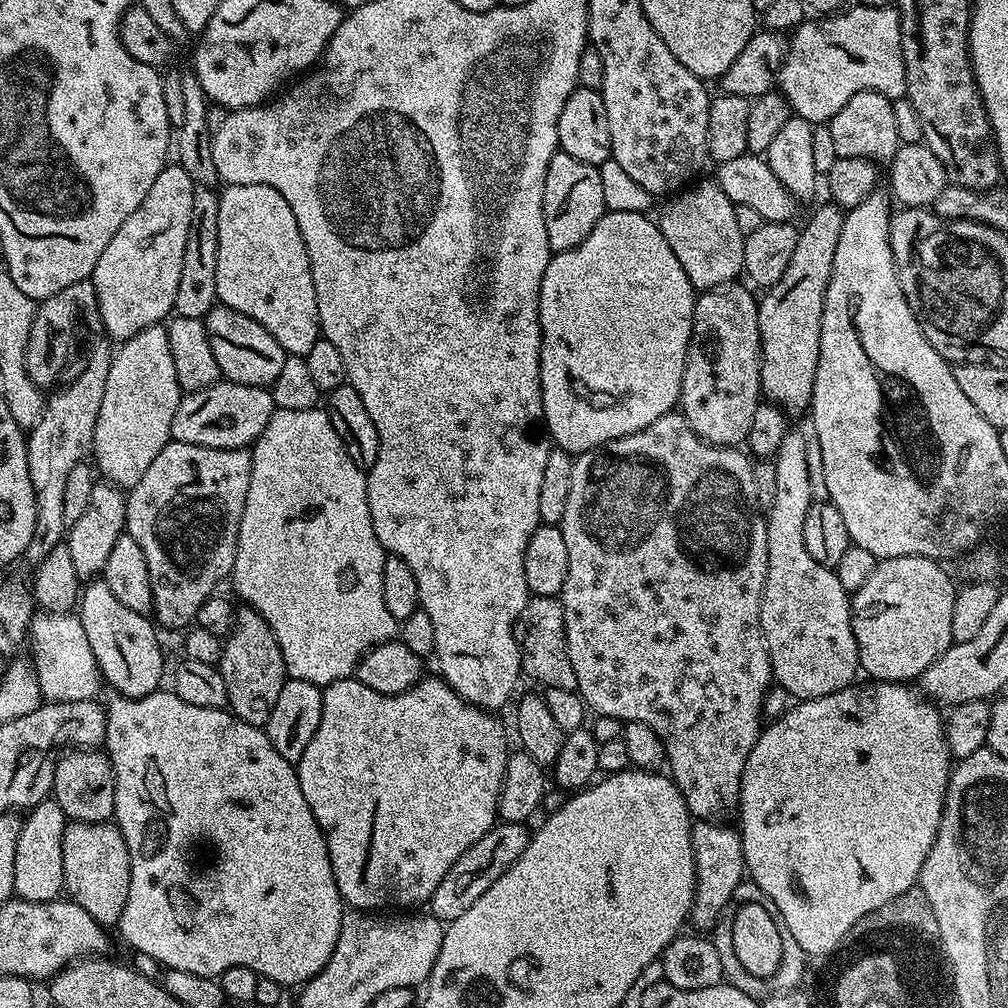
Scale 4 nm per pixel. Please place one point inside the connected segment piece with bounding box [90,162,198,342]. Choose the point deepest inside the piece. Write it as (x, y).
(136, 280)

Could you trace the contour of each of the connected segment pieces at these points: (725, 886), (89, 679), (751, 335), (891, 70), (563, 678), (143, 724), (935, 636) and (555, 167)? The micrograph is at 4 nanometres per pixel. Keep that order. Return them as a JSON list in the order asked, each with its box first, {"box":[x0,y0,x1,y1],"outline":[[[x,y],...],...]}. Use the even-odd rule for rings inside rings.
[{"box":[691,820,745,928],"outline":[[[696,820],[692,826],[692,853],[696,863],[696,890],[692,894],[691,923],[696,923],[700,928],[712,928],[716,919],[724,912],[724,907],[733,903],[740,884],[740,879],[745,879],[744,851],[740,841],[740,833],[735,827],[727,828],[727,823],[713,822],[711,820]]]},{"box":[26,610,102,704],"outline":[[[40,610],[33,615],[31,624],[26,629],[26,635],[32,639],[32,653],[30,659],[38,674],[40,695],[45,701],[57,704],[58,702],[78,702],[79,700],[93,699],[102,688],[100,667],[96,665],[94,650],[90,650],[90,641],[86,638],[86,630],[82,630],[79,615],[68,610]]]},{"box":[679,282,762,448],"outline":[[[740,282],[723,284],[717,288],[710,288],[701,291],[696,298],[696,305],[692,311],[692,337],[688,343],[688,361],[684,367],[682,374],[682,390],[680,391],[679,411],[686,418],[686,422],[690,426],[690,430],[694,430],[694,434],[698,438],[702,438],[708,444],[713,444],[719,448],[734,448],[743,445],[750,434],[750,426],[754,423],[754,410],[758,410],[758,406],[762,402],[762,393],[760,391],[760,331],[758,330],[758,300],[754,295],[751,287],[743,288]]]},{"box":[778,6,906,126],"outline":[[[892,6],[850,8],[817,19],[817,24],[801,24],[786,44],[778,90],[788,99],[793,113],[813,126],[827,125],[859,92],[881,92],[894,101],[906,90],[899,12]]]},{"box":[520,596,576,691],"outline":[[[532,596],[524,607],[522,632],[520,640],[520,667],[523,675],[538,683],[545,689],[576,691],[574,666],[570,666],[570,654],[566,642],[566,626],[564,625],[564,607],[555,596]]]},{"box":[103,690,346,986],"outline":[[[157,690],[146,694],[137,700],[127,698],[112,698],[109,704],[106,704],[106,734],[104,735],[103,747],[108,754],[108,761],[112,764],[114,770],[114,778],[116,779],[116,793],[114,794],[114,802],[116,803],[116,811],[114,813],[114,823],[119,828],[122,838],[128,847],[130,854],[130,894],[126,898],[126,910],[122,910],[122,918],[118,925],[118,931],[124,935],[124,940],[132,948],[137,948],[144,956],[149,956],[152,960],[164,964],[165,969],[173,968],[174,970],[182,970],[186,974],[198,974],[199,976],[210,976],[218,978],[226,970],[230,970],[230,966],[246,966],[250,970],[254,970],[257,976],[265,976],[266,978],[274,978],[274,982],[285,986],[303,986],[309,980],[313,980],[317,974],[326,966],[326,962],[330,962],[330,954],[334,954],[334,946],[338,942],[338,934],[342,930],[342,918],[346,911],[346,905],[340,899],[340,891],[336,885],[334,878],[334,870],[330,862],[330,854],[328,847],[324,841],[322,830],[318,826],[318,822],[314,818],[314,814],[308,808],[305,800],[300,798],[300,783],[294,775],[293,769],[286,766],[285,761],[277,757],[274,746],[268,742],[267,735],[262,734],[261,729],[256,726],[246,726],[244,721],[230,718],[229,713],[223,708],[203,708],[202,706],[190,706],[190,702],[182,702],[182,698],[178,698],[175,692],[171,690]]]},{"box":[851,556,958,684],"outline":[[[903,556],[902,558],[890,558],[889,560],[880,560],[876,565],[874,574],[870,574],[870,579],[866,581],[866,586],[862,586],[851,597],[852,601],[852,629],[854,630],[854,638],[858,642],[858,658],[860,659],[860,667],[863,675],[868,675],[876,682],[887,682],[889,684],[899,684],[901,682],[915,681],[923,672],[930,667],[934,661],[947,650],[952,643],[952,635],[950,634],[950,621],[954,615],[954,598],[958,591],[957,585],[952,585],[952,580],[943,572],[941,565],[935,560],[928,560],[925,556]]]},{"box":[542,150,606,253],"outline":[[[557,150],[550,158],[542,194],[542,214],[546,222],[546,238],[550,238],[553,253],[576,248],[598,226],[606,209],[602,198],[602,174],[595,164],[578,162],[570,154]]]}]

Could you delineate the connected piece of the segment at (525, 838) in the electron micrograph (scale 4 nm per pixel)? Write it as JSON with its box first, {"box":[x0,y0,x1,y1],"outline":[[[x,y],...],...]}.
{"box":[430,822,531,922],"outline":[[[498,822],[487,834],[470,846],[458,858],[454,866],[447,872],[446,877],[438,884],[437,890],[430,901],[431,915],[437,916],[441,922],[457,920],[474,902],[478,901],[486,892],[521,857],[529,844],[531,831],[523,823]]]}

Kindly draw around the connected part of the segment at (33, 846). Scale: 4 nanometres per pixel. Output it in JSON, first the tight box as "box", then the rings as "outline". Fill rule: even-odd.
{"box":[14,798,66,902],"outline":[[[55,798],[43,800],[35,804],[22,821],[15,851],[14,893],[19,899],[30,902],[55,900],[65,891],[62,842],[64,841],[66,817],[62,806],[58,806]]]}

